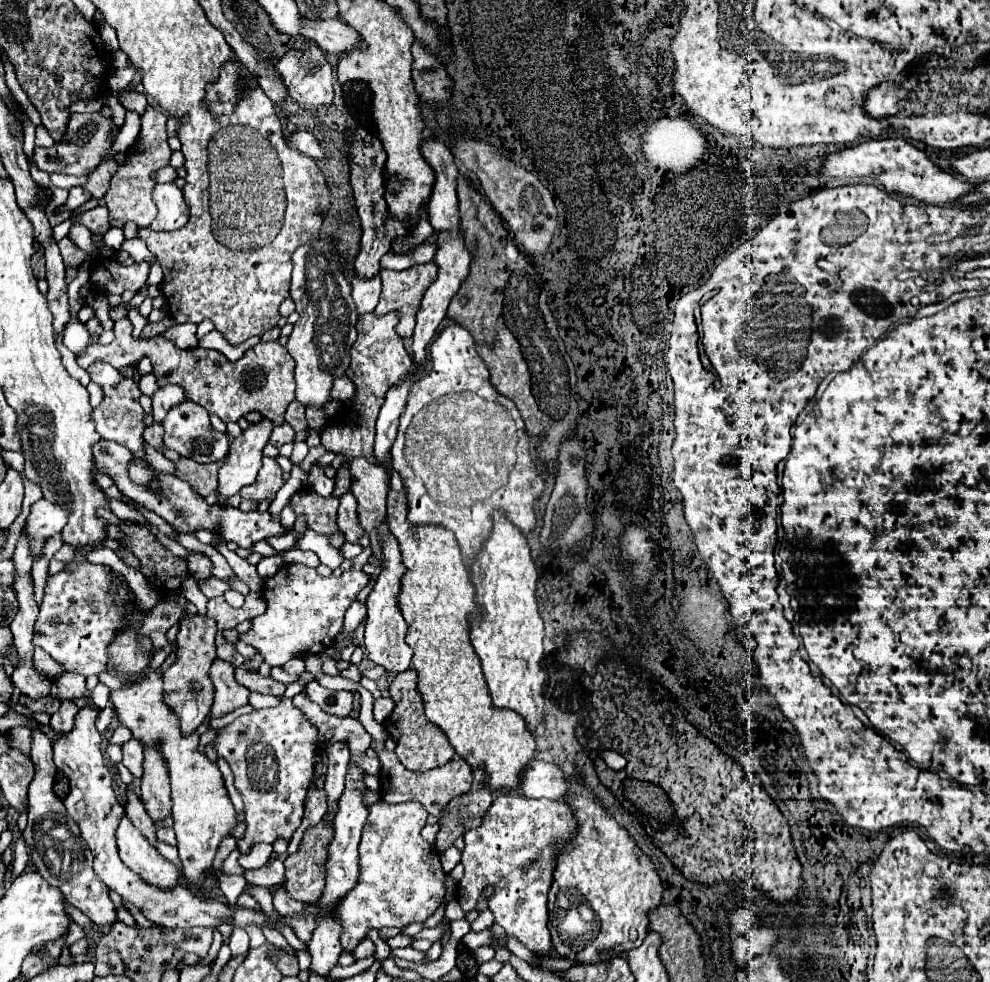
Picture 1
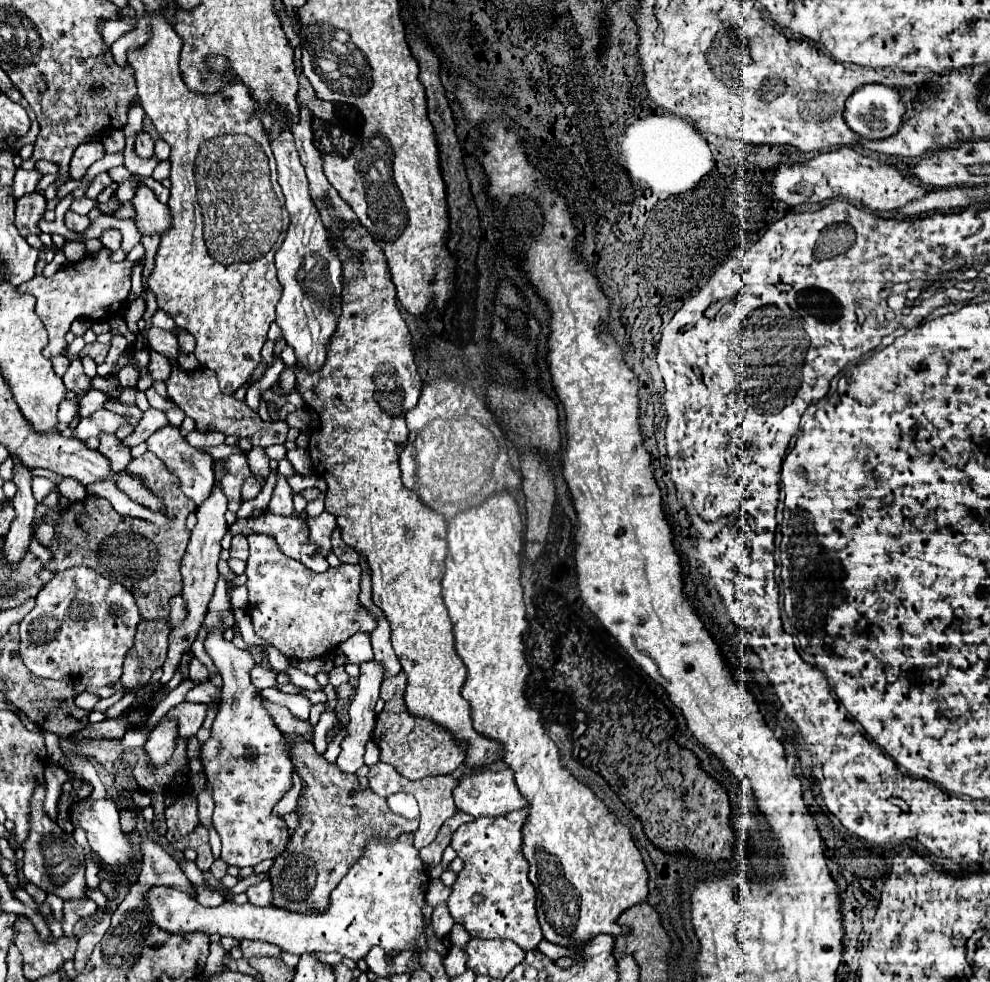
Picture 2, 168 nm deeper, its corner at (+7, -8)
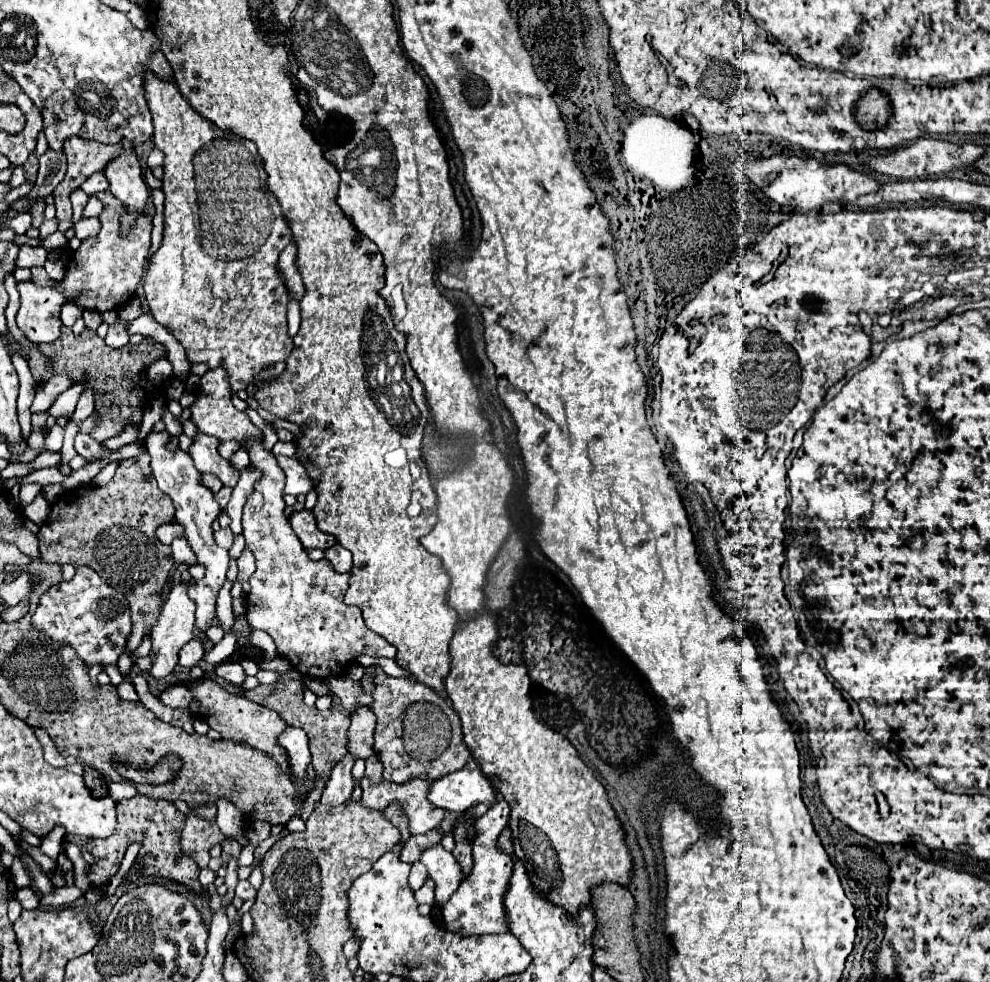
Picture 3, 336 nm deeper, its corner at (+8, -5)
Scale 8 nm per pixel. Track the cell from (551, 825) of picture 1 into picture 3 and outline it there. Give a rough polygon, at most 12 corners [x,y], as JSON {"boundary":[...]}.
{"boundary":[[500,800],[472,826],[474,866],[442,908],[446,930],[510,932],[504,896],[514,860]]}

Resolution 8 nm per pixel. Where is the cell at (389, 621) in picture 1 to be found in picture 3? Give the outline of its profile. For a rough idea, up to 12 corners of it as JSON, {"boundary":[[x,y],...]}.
{"boundary":[[348,750],[332,768],[322,804],[336,806],[352,796],[352,766]]}

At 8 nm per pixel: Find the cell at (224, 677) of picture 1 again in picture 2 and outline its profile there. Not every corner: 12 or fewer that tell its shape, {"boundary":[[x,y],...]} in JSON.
{"boundary":[[191,657],[189,679],[197,685],[209,681],[207,667]]}

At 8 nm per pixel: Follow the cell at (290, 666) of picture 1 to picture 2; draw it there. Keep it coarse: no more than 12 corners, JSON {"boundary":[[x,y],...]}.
{"boundary":[[259,665],[251,669],[251,683],[261,691],[275,687],[275,673]]}

